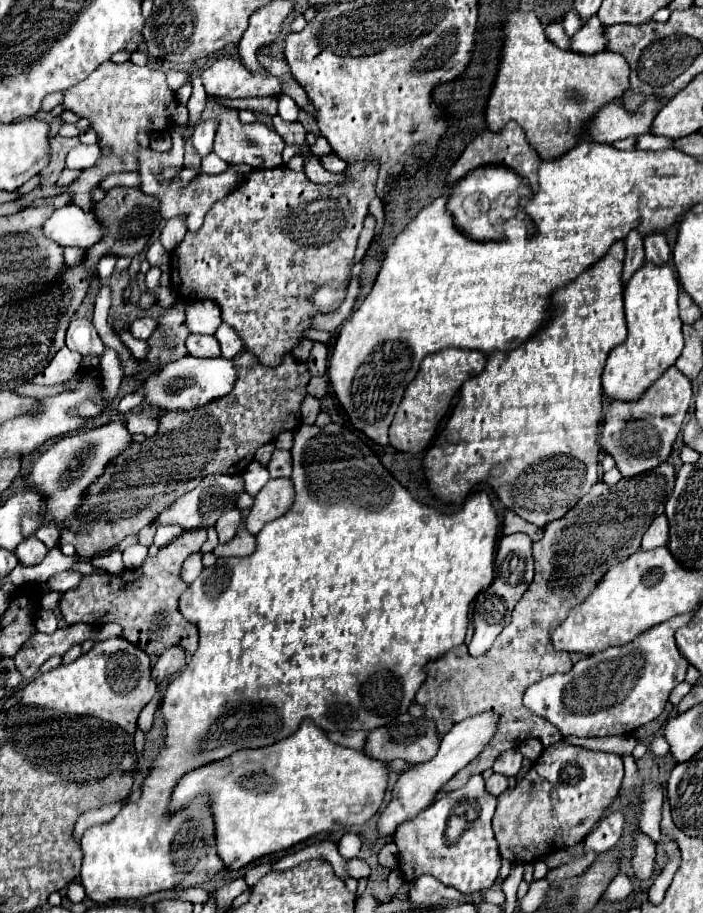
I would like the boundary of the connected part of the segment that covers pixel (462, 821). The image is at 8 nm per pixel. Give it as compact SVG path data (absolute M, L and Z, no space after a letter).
M471 775L465 787L443 793L415 819L403 823L393 841L399 847L399 869L405 881L411 883L415 877L429 873L443 885L451 885L467 895L487 891L495 883L501 867L501 855L491 829L495 805L497 799L485 791L485 779Z

